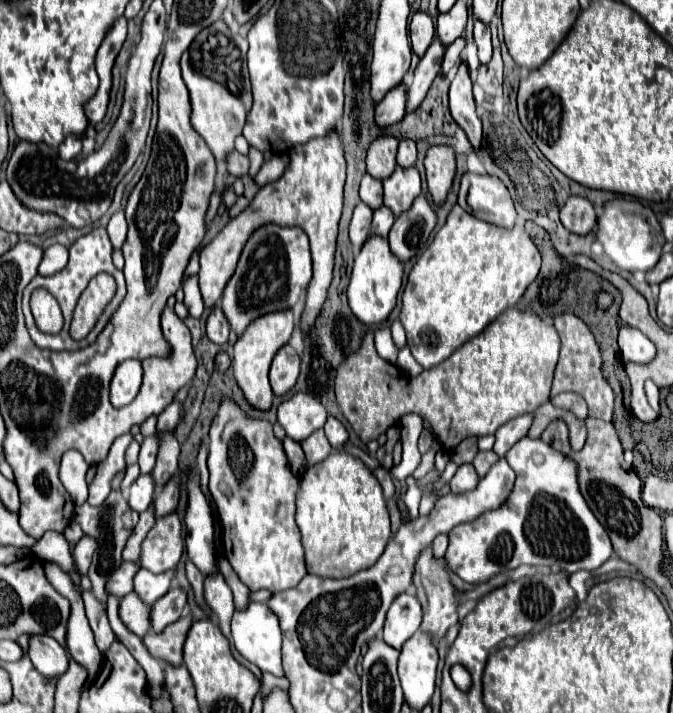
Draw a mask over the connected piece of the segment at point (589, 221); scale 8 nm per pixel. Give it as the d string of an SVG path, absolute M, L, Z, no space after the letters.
M570 196L560 208L560 222L568 232L588 234L596 226L594 206L580 196Z

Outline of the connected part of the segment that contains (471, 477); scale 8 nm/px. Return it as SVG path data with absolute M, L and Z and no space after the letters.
M464 464L458 468L452 480L449 482L452 493L462 493L476 488L479 476L472 464Z

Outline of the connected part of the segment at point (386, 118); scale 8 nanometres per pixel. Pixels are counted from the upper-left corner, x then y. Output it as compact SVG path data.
M404 86L396 88L394 92L388 92L384 96L384 100L376 106L374 112L374 122L380 128L388 128L396 122L402 120L404 116L404 102L406 102L406 94L404 94Z

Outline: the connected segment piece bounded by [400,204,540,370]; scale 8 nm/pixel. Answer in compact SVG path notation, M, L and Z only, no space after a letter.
M458 204L450 210L446 224L438 230L432 244L418 258L408 274L408 284L402 294L400 322L406 330L408 348L422 368L432 368L446 360L456 348L480 334L496 316L506 308L514 306L526 288L534 282L540 270L540 252L532 238L528 236L524 222L514 224L514 228L500 228L484 220L474 218L470 212L462 210Z

